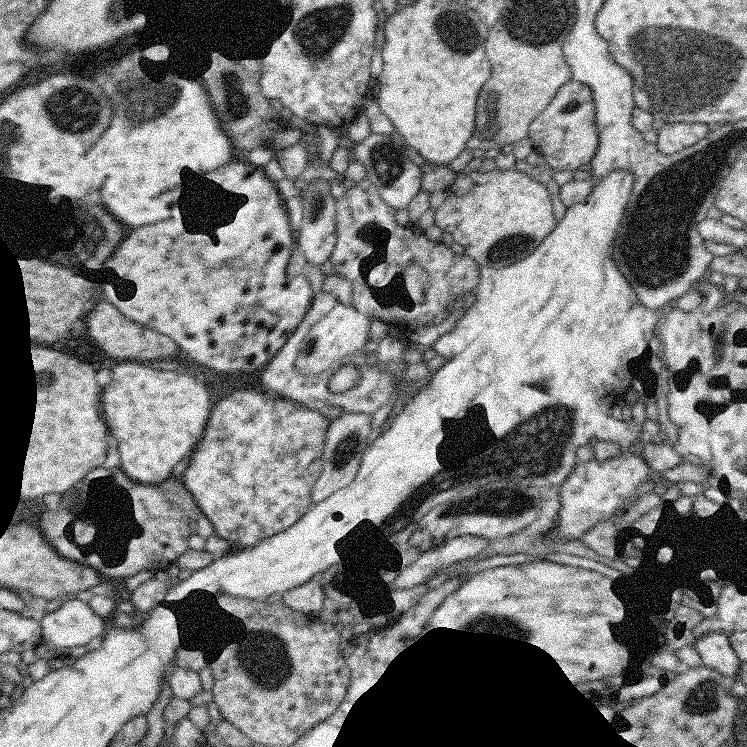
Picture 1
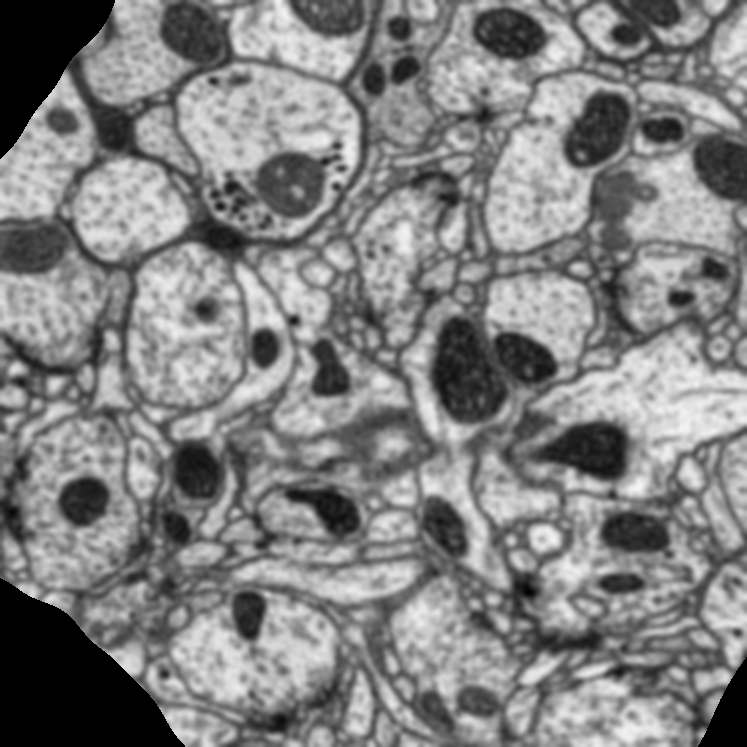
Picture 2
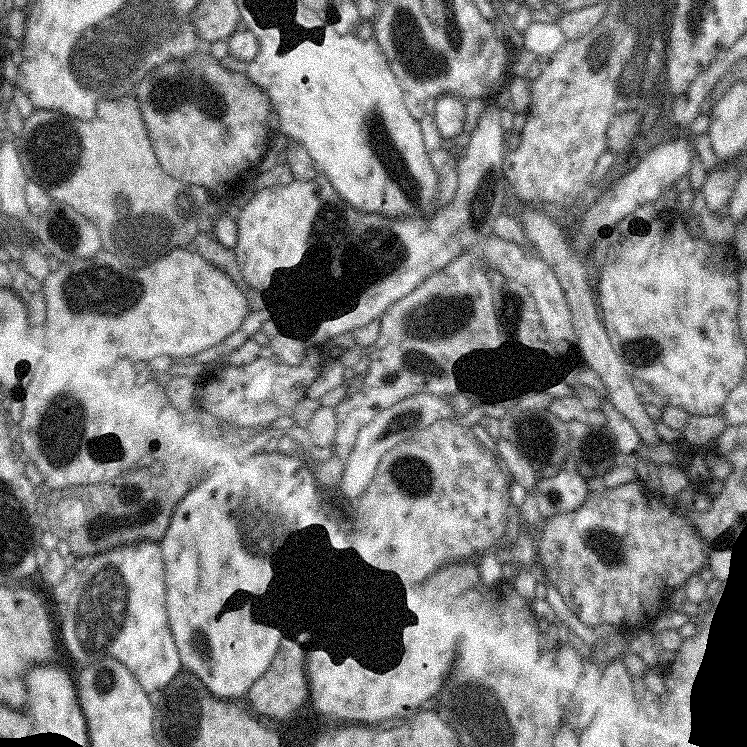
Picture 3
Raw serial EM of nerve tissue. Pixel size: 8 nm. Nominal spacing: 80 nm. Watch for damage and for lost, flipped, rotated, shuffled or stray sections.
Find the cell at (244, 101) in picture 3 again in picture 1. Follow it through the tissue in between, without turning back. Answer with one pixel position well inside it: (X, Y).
(564, 132)

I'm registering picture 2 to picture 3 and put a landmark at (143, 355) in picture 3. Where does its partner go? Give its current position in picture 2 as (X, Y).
(510, 144)

